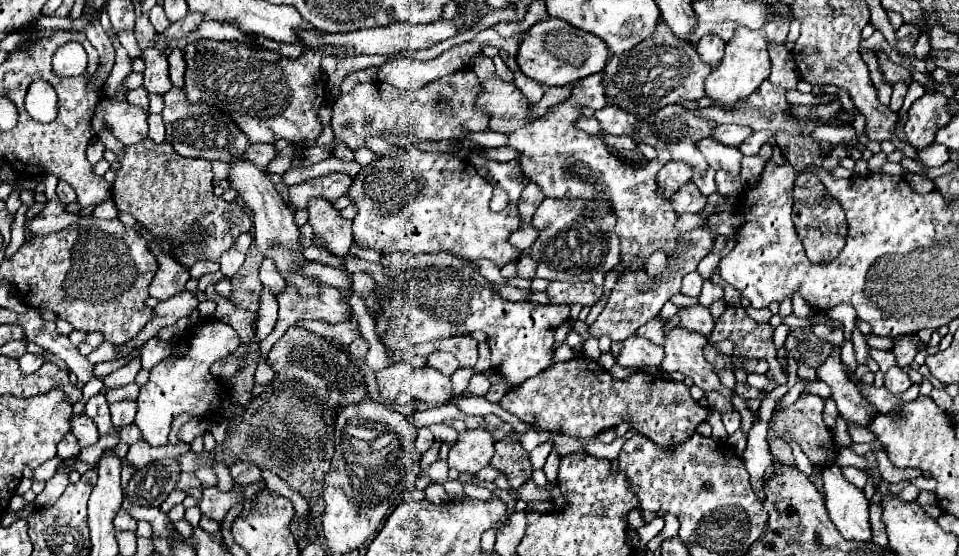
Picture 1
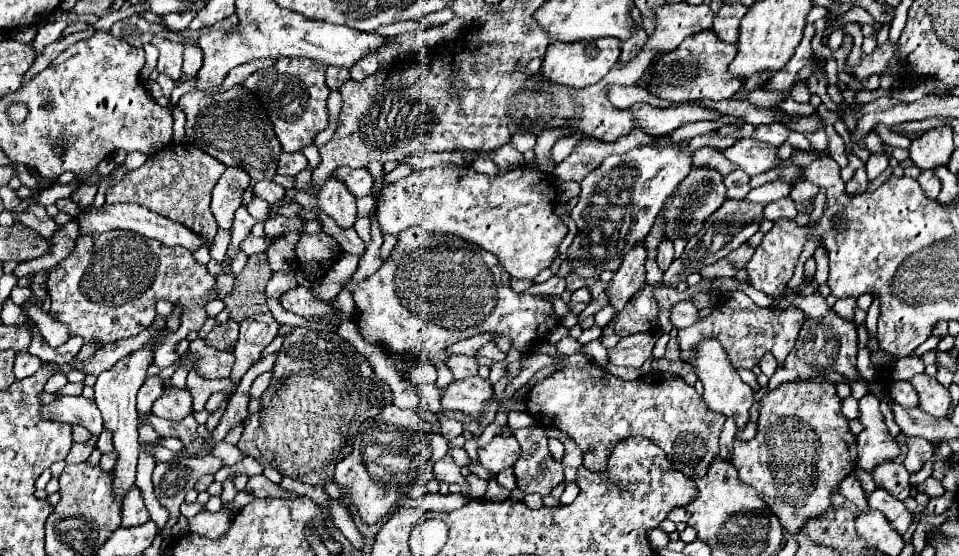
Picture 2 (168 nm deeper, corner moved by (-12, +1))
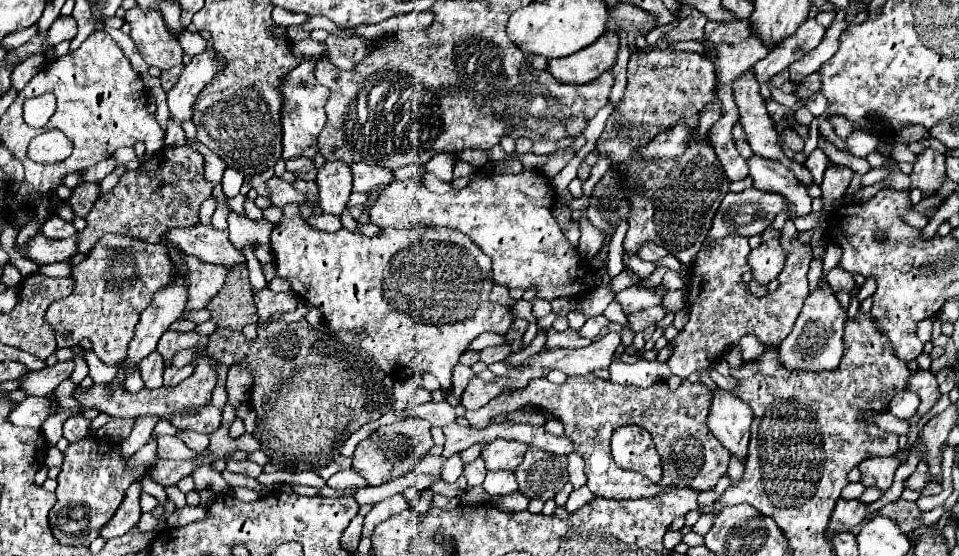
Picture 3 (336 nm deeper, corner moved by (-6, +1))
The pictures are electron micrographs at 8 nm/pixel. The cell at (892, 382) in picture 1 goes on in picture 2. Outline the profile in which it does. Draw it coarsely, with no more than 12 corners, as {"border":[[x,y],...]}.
{"border":[[892,381],[890,395],[902,407],[918,405],[910,381]]}

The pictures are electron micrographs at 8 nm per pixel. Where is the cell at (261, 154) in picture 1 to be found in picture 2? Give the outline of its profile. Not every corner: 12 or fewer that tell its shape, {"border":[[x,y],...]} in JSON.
{"border":[[302,151],[280,153],[278,173],[298,175],[308,165]]}

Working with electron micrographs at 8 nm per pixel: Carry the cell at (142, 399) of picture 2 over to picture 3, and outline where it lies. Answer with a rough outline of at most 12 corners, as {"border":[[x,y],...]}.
{"border":[[158,351],[140,361],[146,389],[162,387],[164,363]]}

